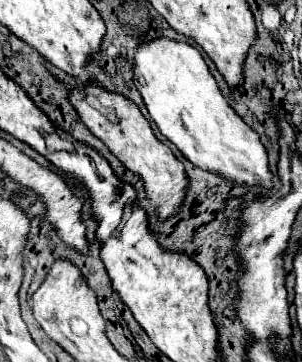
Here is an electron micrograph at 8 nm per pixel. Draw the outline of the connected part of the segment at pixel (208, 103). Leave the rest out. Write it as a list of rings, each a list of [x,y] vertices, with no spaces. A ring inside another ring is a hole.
[[[169,38],[145,40],[135,48],[133,68],[133,84],[141,92],[157,128],[191,164],[225,174],[225,178],[241,184],[271,188],[271,172],[259,134],[227,104],[195,46],[179,44]]]

